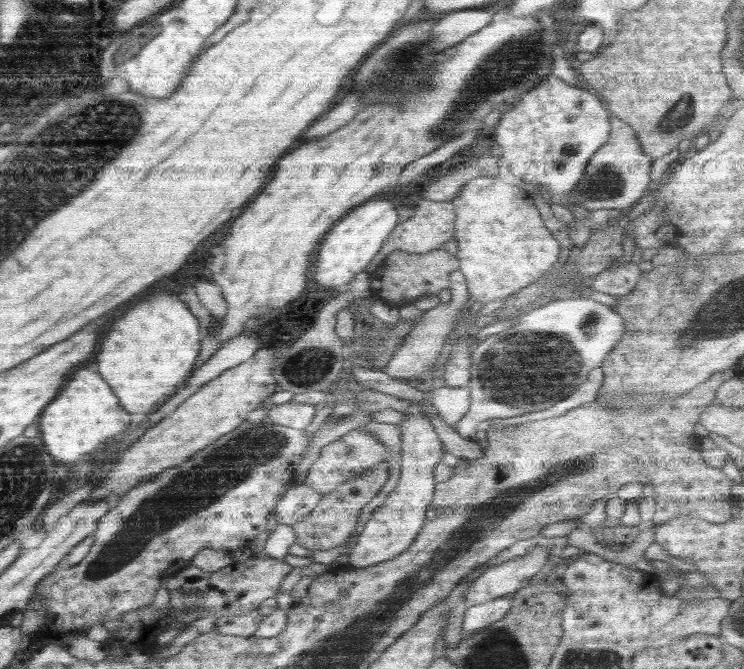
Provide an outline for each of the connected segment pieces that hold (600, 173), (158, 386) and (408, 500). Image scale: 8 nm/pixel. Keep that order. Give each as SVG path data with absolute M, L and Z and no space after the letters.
M612 117L612 130L608 141L588 161L586 172L578 184L578 188L567 198L563 206L579 205L589 210L616 208L623 209L633 206L640 198L646 196L652 183L650 169L652 157L644 155L642 145L636 139L636 132L624 121Z
M158 290L132 304L103 330L96 368L125 410L148 416L187 386L202 339L199 320L179 296L168 290Z
M421 403L413 404L402 410L408 418L397 424L402 431L401 475L398 484L383 504L372 512L372 518L364 524L356 545L348 555L349 564L354 568L374 566L379 562L401 555L418 536L425 521L425 514L430 506L435 491L434 467L441 460L445 450L438 433L430 419L422 413Z

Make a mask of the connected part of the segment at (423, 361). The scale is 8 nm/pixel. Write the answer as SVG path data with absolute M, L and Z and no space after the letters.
M458 270L450 273L449 288L452 299L446 305L439 304L437 307L424 312L422 318L415 324L414 328L405 336L403 343L396 348L391 356L390 364L384 367L386 374L391 374L394 379L401 379L406 382L421 382L419 378L424 372L432 372L438 368L437 358L445 344L446 338L450 335L459 312L468 303L466 277Z

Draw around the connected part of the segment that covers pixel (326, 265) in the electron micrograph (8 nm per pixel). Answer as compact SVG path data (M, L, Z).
M393 195L382 196L363 202L337 220L318 248L316 262L310 271L312 278L324 288L333 289L348 284L356 274L364 271L380 252L385 238L398 224L397 208Z

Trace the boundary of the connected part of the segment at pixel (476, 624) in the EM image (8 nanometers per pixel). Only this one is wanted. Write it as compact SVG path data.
M511 596L496 598L496 600L489 600L486 604L468 608L464 615L460 641L482 632L490 627L490 624L494 625L500 622L510 608L512 608Z

